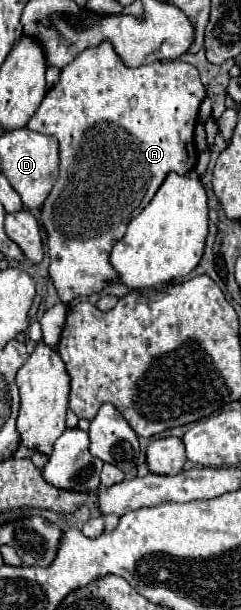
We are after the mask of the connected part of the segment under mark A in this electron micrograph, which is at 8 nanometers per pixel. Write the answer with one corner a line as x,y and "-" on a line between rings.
101,42
95,48
83,50
61,70
59,84
45,94
27,128
51,134
59,140
59,178
43,204
41,222
47,230
51,258
49,276
63,304
69,304
77,296
97,294
119,280
109,262
109,254
123,238
131,218
151,202
169,172
187,174
197,164
199,154
193,132
203,98
205,86
201,84
195,66
179,60
157,60
139,68
129,68
123,64
111,42

